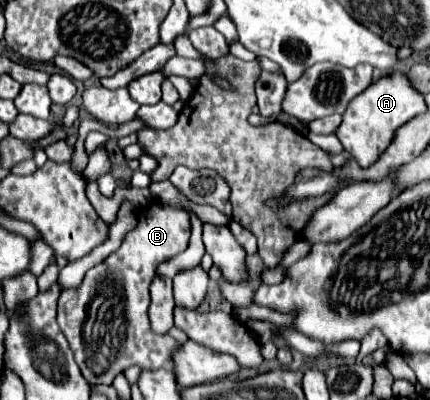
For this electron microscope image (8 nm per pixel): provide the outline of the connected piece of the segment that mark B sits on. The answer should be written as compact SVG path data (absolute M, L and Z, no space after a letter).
M151 202L147 208L141 208L137 212L137 226L125 236L123 244L113 254L109 254L101 264L87 270L79 288L65 288L61 292L57 306L57 324L65 334L71 350L75 352L75 362L79 364L89 384L111 384L113 378L125 372L125 368L129 366L151 370L171 366L171 354L179 344L171 336L161 336L151 330L147 318L149 286L155 278L157 266L173 258L175 254L183 252L189 246L189 236L191 236L189 214L183 208L163 202Z

